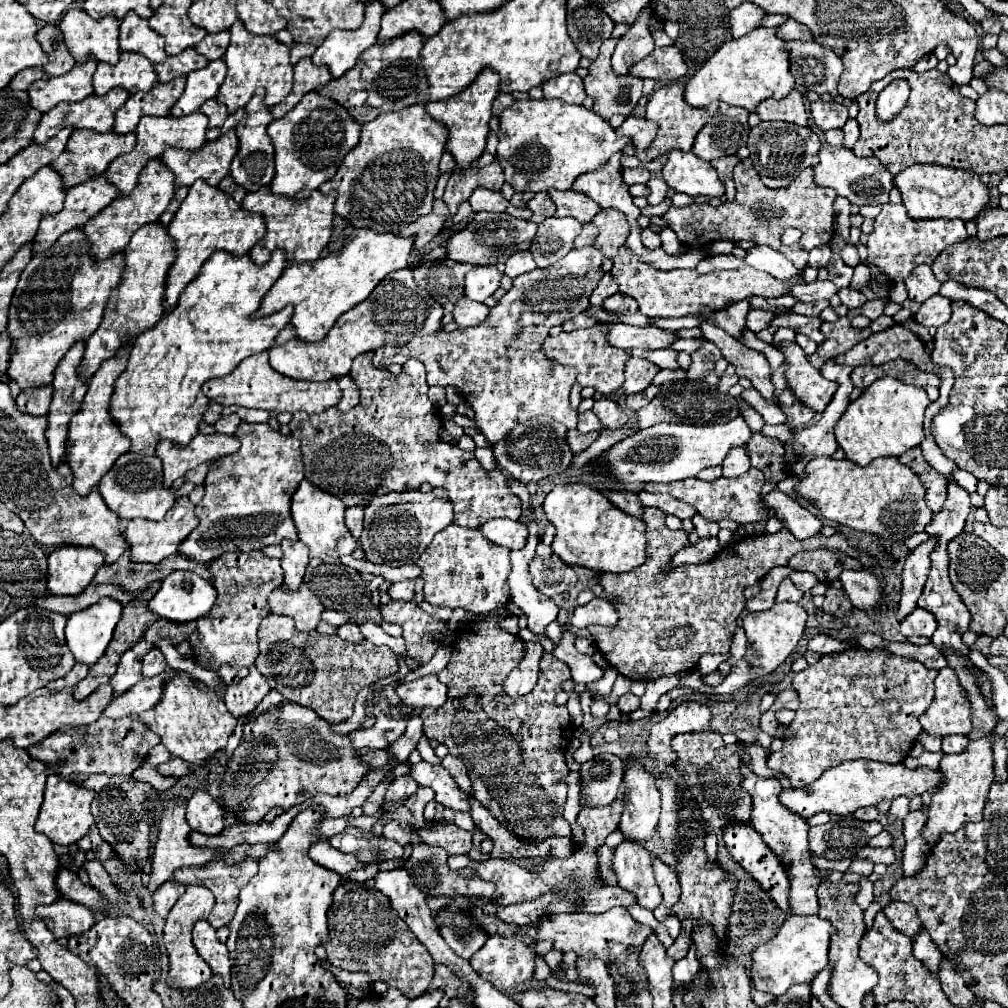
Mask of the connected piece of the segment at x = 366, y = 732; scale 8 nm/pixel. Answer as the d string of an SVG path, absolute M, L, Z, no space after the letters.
M385 694L380 695L380 699L374 707L373 714L376 717L376 723L372 729L358 729L348 733L348 737L352 739L354 749L364 749L364 747L372 747L372 749L386 749L392 741L396 741L404 729L406 729L406 721L392 721L386 717L389 710L389 699Z

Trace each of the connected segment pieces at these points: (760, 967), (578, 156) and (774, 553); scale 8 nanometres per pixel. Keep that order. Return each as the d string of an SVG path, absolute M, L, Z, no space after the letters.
M788 915L776 937L752 953L752 985L758 991L772 993L776 997L784 995L796 983L810 985L816 973L826 967L832 933L836 933L832 923L818 915Z
M520 99L514 101L500 113L500 143L496 161L504 169L506 181L514 187L514 191L546 191L550 187L570 189L574 179L592 169L600 169L608 163L614 153L620 153L626 145L630 145L628 137L618 137L614 127L602 119L594 109L586 109L584 105L568 105L556 99Z
M644 507L642 519L647 526L646 563L636 567L632 573L612 575L600 573L600 585L604 591L614 591L618 625L595 627L588 630L594 635L594 645L608 659L608 663L624 677L634 681L654 681L664 675L680 671L692 671L704 653L728 653L732 635L738 627L736 619L744 609L744 591L756 585L768 569L776 565L788 565L790 557L800 551L812 551L820 547L842 549L844 553L862 561L866 569L874 569L876 575L882 569L870 555L852 549L842 533L832 537L816 535L804 541L796 541L784 527L774 535L746 535L738 541L720 549L714 561L704 565L680 565L668 567L672 555L688 547L688 535L684 531L670 531L664 523L666 515L660 509Z

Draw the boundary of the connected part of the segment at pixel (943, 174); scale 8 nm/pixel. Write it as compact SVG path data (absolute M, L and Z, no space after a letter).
M912 165L894 177L894 185L902 193L902 205L912 219L960 219L972 221L988 203L988 189L980 183L980 177L970 171L940 167L940 165Z

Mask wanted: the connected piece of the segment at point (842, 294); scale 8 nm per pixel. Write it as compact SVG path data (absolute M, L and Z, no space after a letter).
M840 289L838 291L838 297L840 297L840 301L848 307L848 309L856 309L856 307L860 307L860 305L864 305L866 303L866 297L860 293L860 291L854 291L854 289Z

